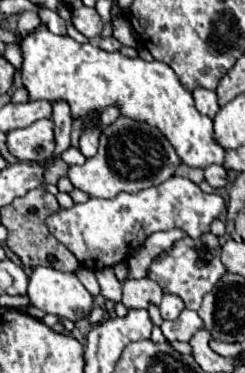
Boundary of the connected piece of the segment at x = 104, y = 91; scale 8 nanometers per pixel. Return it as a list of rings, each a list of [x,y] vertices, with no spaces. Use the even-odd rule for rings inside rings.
[[[47,27],[37,29],[35,33],[27,35],[21,41],[21,51],[23,51],[23,67],[21,67],[23,85],[27,87],[31,101],[37,101],[37,99],[59,101],[59,99],[63,99],[71,105],[71,115],[81,117],[81,119],[85,119],[87,111],[91,111],[91,109],[101,113],[109,105],[119,105],[121,115],[155,125],[169,139],[169,143],[175,147],[181,161],[187,163],[189,167],[205,169],[207,165],[213,165],[213,163],[223,165],[225,149],[221,145],[217,145],[217,141],[213,139],[213,119],[201,115],[195,109],[193,95],[187,89],[183,89],[175,71],[171,67],[167,67],[165,63],[145,61],[141,57],[129,59],[117,51],[109,53],[109,51],[103,51],[101,47],[93,47],[91,43],[77,43],[67,35],[55,35]]]

